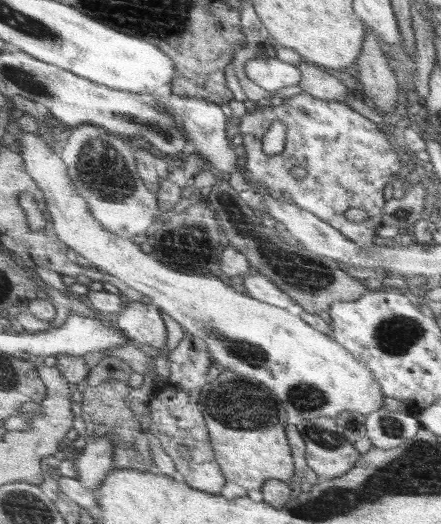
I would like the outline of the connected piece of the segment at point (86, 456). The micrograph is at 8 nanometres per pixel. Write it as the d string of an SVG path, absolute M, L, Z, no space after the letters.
M108 437L91 438L82 452L75 461L76 469L81 482L94 490L113 471L113 442Z

